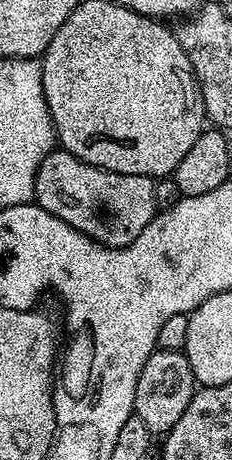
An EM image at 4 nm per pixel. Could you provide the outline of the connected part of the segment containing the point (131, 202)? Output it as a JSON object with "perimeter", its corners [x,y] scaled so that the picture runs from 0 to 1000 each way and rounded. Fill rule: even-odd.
{"perimeter":[[[237,322],[194,341],[185,357],[168,357],[142,426],[155,446],[220,461],[220,470],[254,470],[254,478],[306,487],[306,496],[358,504],[427,530],[496,537],[560,535],[582,513],[599,513],[599,504],[616,504],[616,496],[651,487],[664,465],[681,463],[659,400],[664,389],[634,383],[565,383],[448,370],[341,348],[319,335],[293,335],[284,326]]]}

